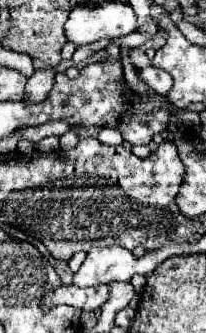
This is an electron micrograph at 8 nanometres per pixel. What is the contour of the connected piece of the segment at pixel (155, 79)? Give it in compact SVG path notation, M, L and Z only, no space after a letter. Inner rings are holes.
M145 66L145 68L141 68L141 70L139 70L139 78L141 78L145 84L149 84L149 86L151 86L157 94L161 94L161 96L165 96L165 92L169 92L171 86L173 86L171 76L169 76L167 72L155 68L155 66Z

